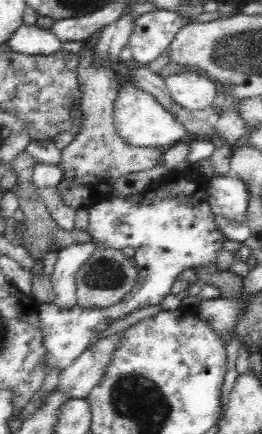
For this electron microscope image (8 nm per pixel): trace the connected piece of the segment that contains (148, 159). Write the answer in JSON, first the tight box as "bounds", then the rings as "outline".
{"bounds":[55,47,166,212],"outline":[[[82,47],[79,55],[77,80],[80,99],[76,107],[82,112],[79,113],[82,123],[74,139],[61,150],[62,157],[57,165],[62,170],[62,179],[55,185],[60,201],[76,212],[108,200],[114,185],[122,177],[156,168],[166,150],[160,147],[133,147],[118,136],[113,119],[113,105],[119,88],[115,70],[112,67],[93,69],[90,47]]]}

